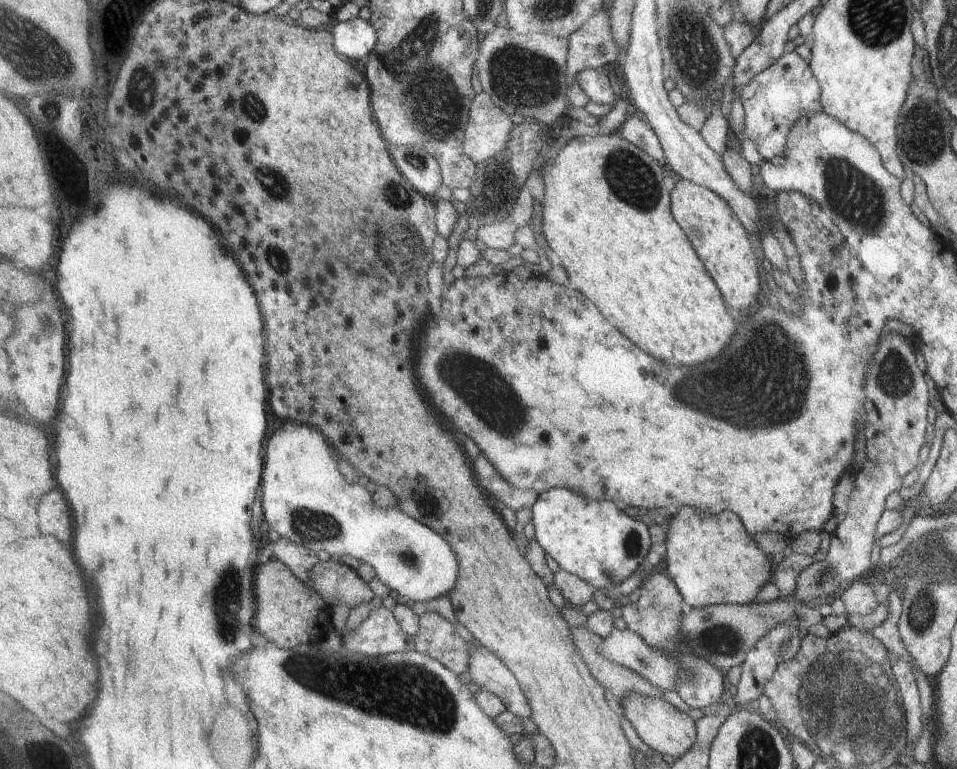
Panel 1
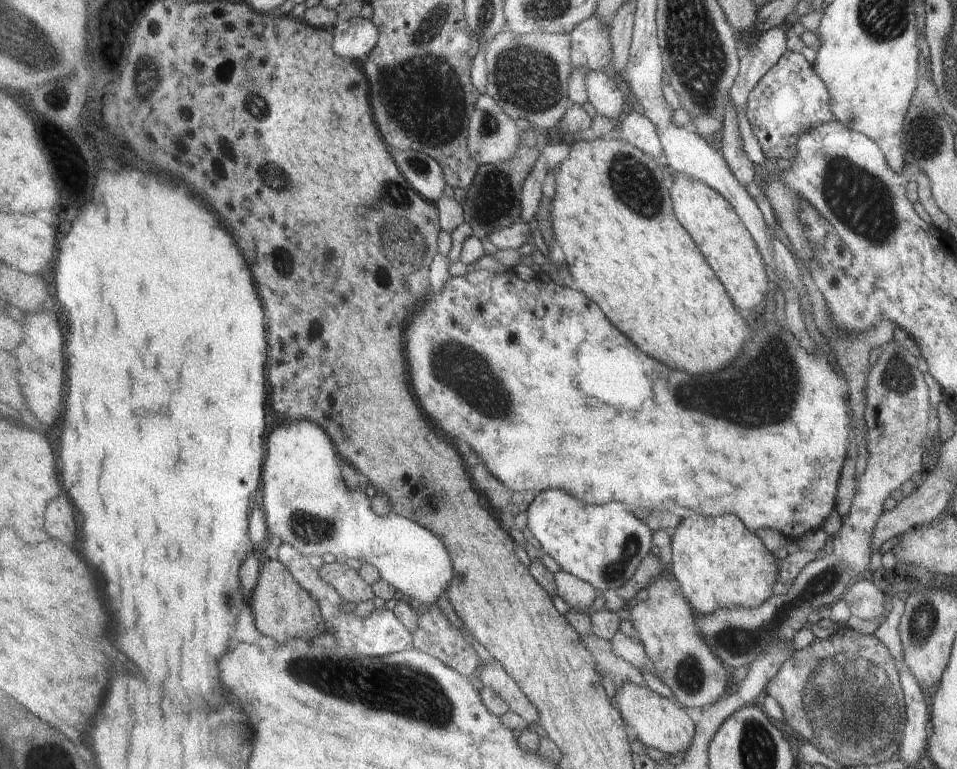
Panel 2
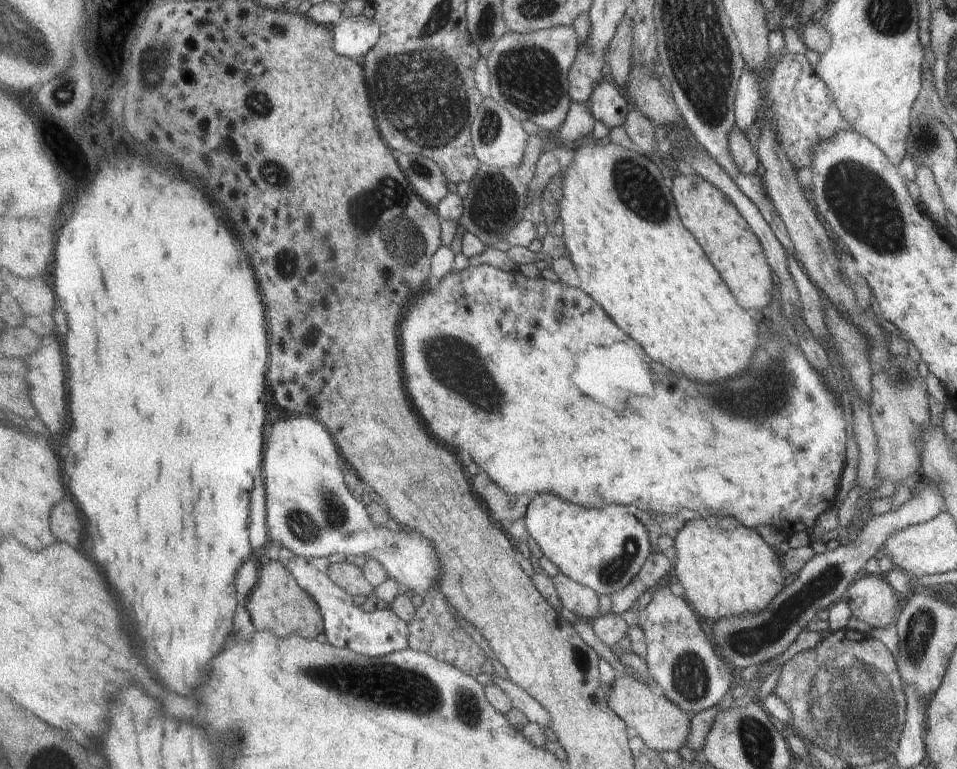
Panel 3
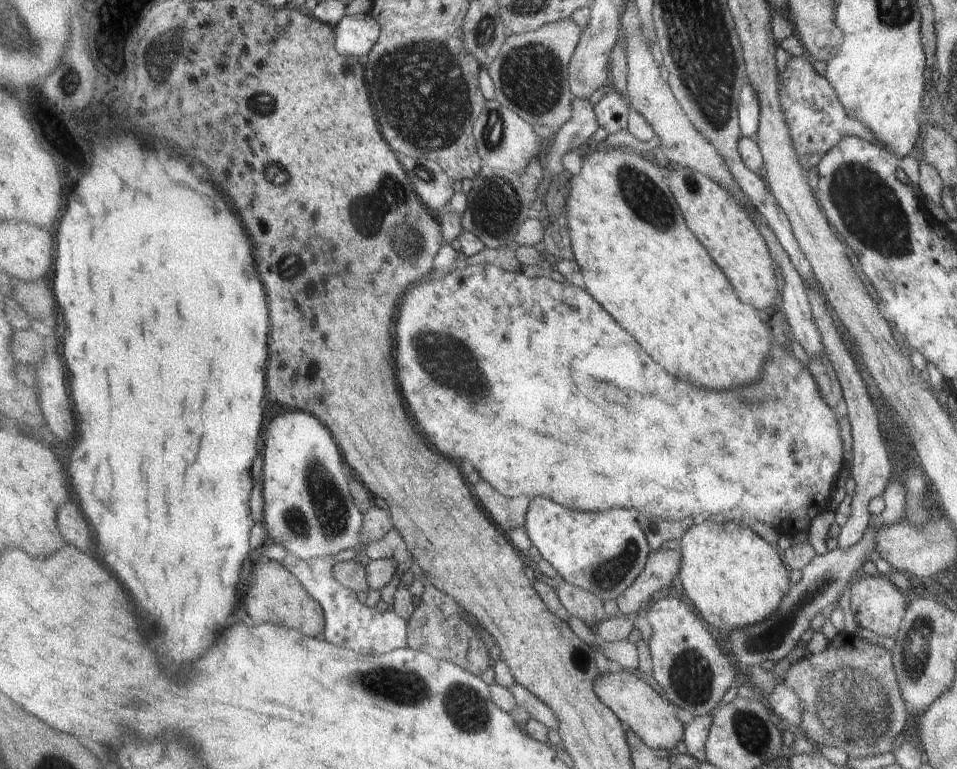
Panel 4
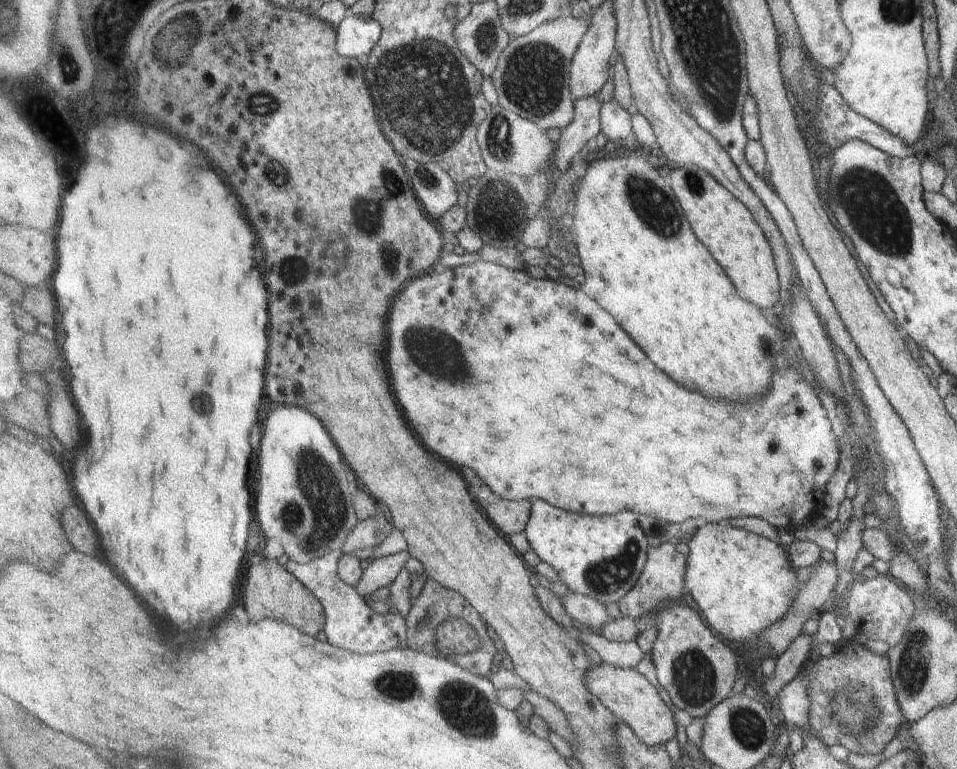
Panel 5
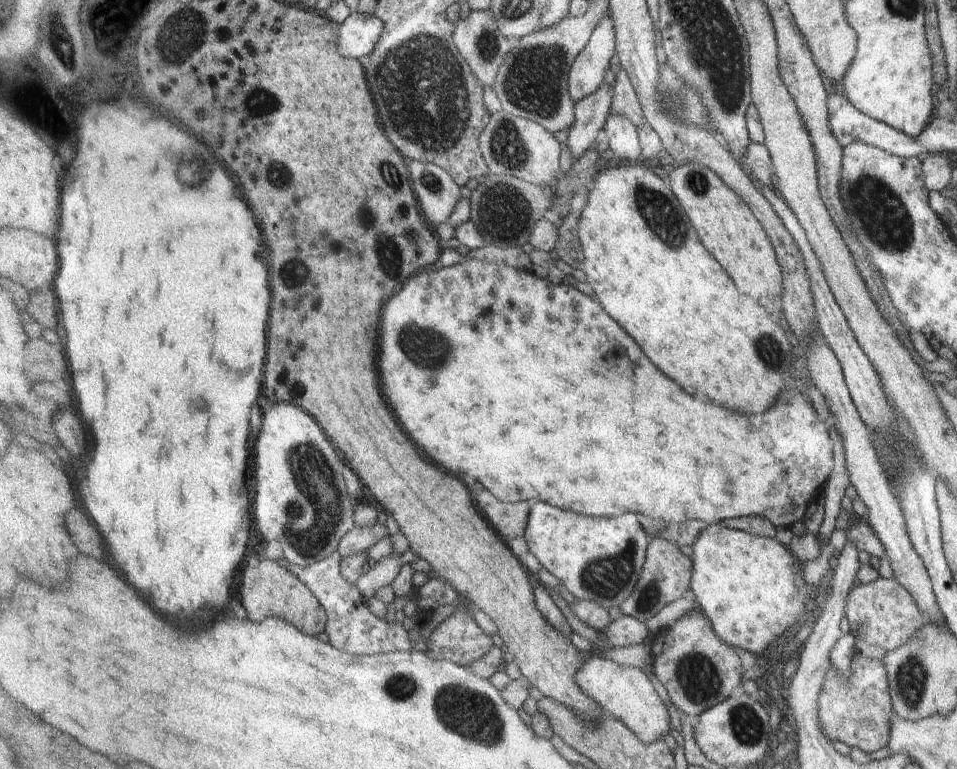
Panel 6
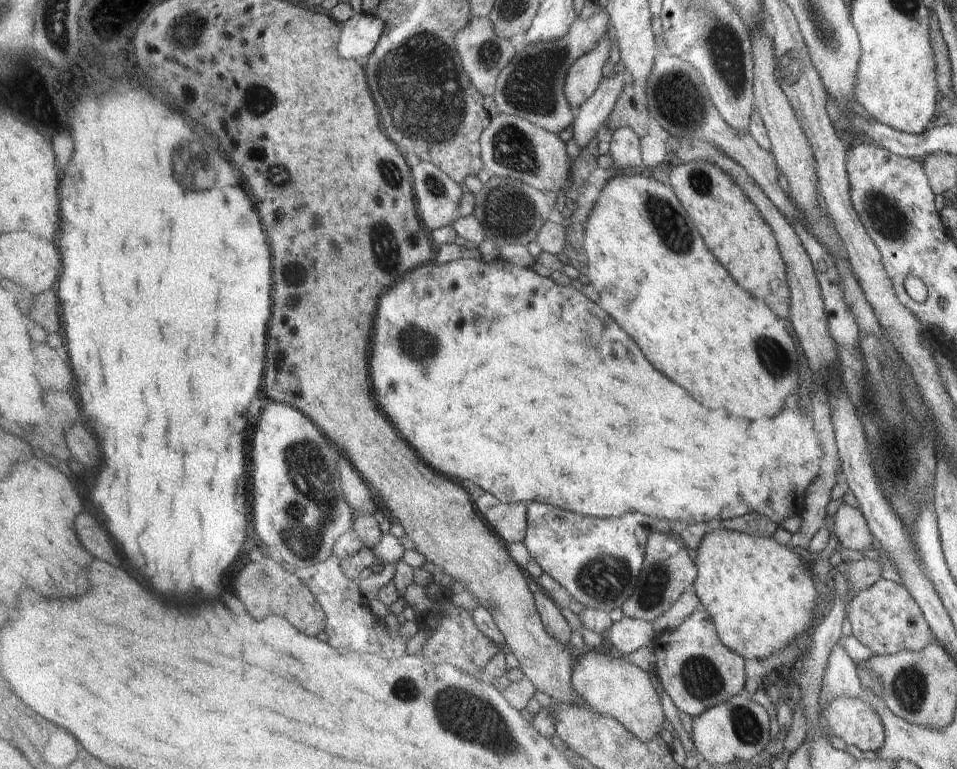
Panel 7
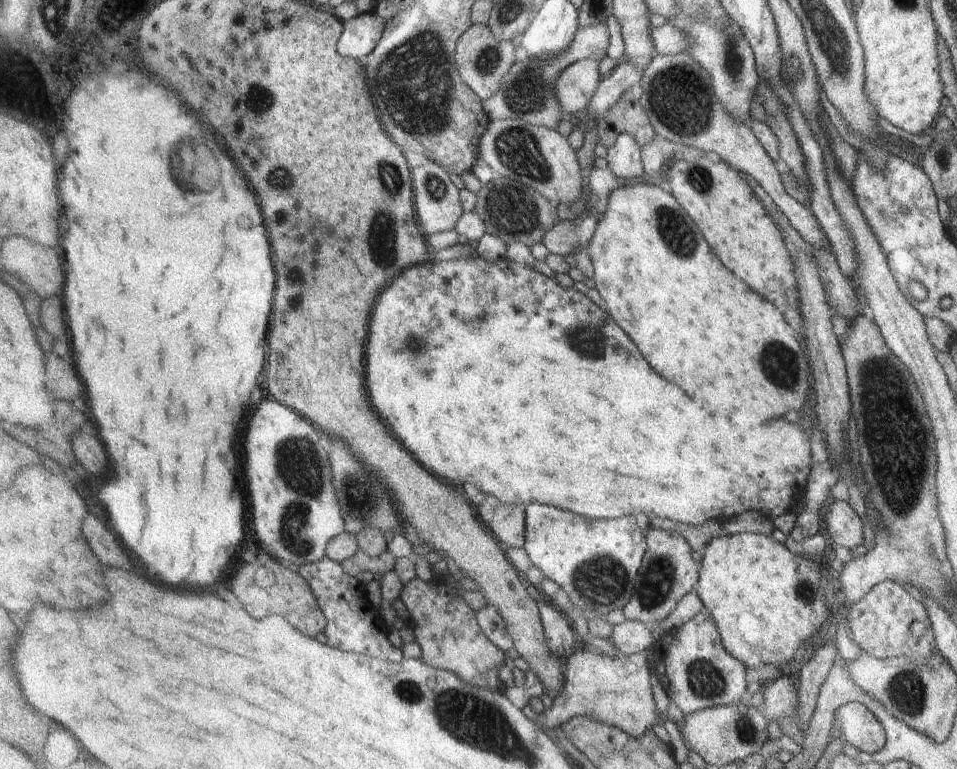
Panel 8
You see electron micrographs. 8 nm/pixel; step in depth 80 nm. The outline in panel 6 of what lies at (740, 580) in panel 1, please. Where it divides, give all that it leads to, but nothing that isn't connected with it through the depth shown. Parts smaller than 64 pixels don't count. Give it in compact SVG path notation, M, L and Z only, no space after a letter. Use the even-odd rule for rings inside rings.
M717 523L711 525L699 534L697 542L693 544L692 555L690 557L693 561L693 576L690 589L696 596L698 603L702 606L701 610L705 611L709 620L713 621L713 628L716 629L717 634L721 636L721 640L724 640L727 644L733 644L735 648L743 648L743 650L747 650L747 652L753 652L753 654L758 657L765 654L770 647L776 645L778 642L775 641L775 638L781 636L791 624L794 624L794 628L797 626L795 622L799 624L799 618L801 618L803 612L805 612L805 602L810 602L809 598L807 598L805 582L801 580L801 574L799 574L799 562L797 562L796 557L792 555L792 552L787 552L781 544L775 542L774 538L753 536L753 534L748 534L743 530L731 530L731 528L721 526L720 523Z

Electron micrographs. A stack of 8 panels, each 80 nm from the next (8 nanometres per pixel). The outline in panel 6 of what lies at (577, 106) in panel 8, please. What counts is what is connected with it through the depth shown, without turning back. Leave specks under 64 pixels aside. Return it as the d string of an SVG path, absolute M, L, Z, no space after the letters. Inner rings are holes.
M609 14L598 24L598 27L593 31L593 36L585 50L577 57L570 71L569 90L572 94L572 99L582 101L590 94L597 92L605 85L605 74L611 68L611 58L615 56L616 51L616 32L614 29L614 20Z

